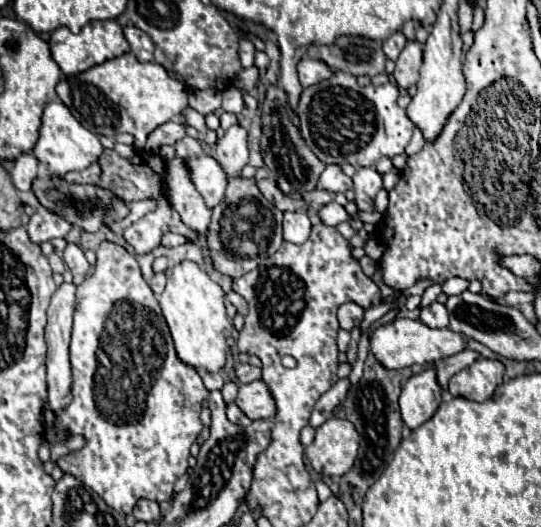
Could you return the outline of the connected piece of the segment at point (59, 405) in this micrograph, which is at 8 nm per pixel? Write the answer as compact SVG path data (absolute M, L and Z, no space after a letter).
M63 283L51 299L47 309L49 321L45 327L45 341L47 341L47 393L49 393L49 407L53 413L65 409L71 401L71 363L69 363L69 339L71 339L71 325L73 325L73 311L75 311L75 285Z

